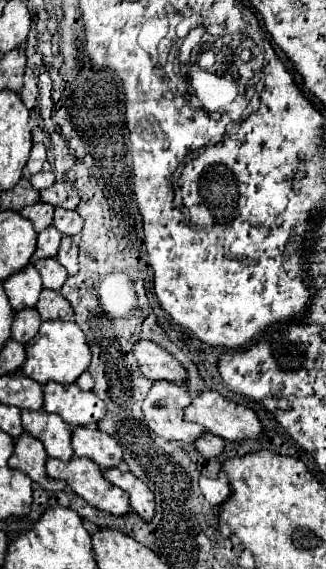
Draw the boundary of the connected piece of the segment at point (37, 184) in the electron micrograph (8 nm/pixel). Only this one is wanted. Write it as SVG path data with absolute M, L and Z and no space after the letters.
M39 171L37 175L31 177L31 183L33 183L33 187L35 187L37 191L43 191L43 189L51 187L53 181L55 181L55 175L53 175L51 171Z

